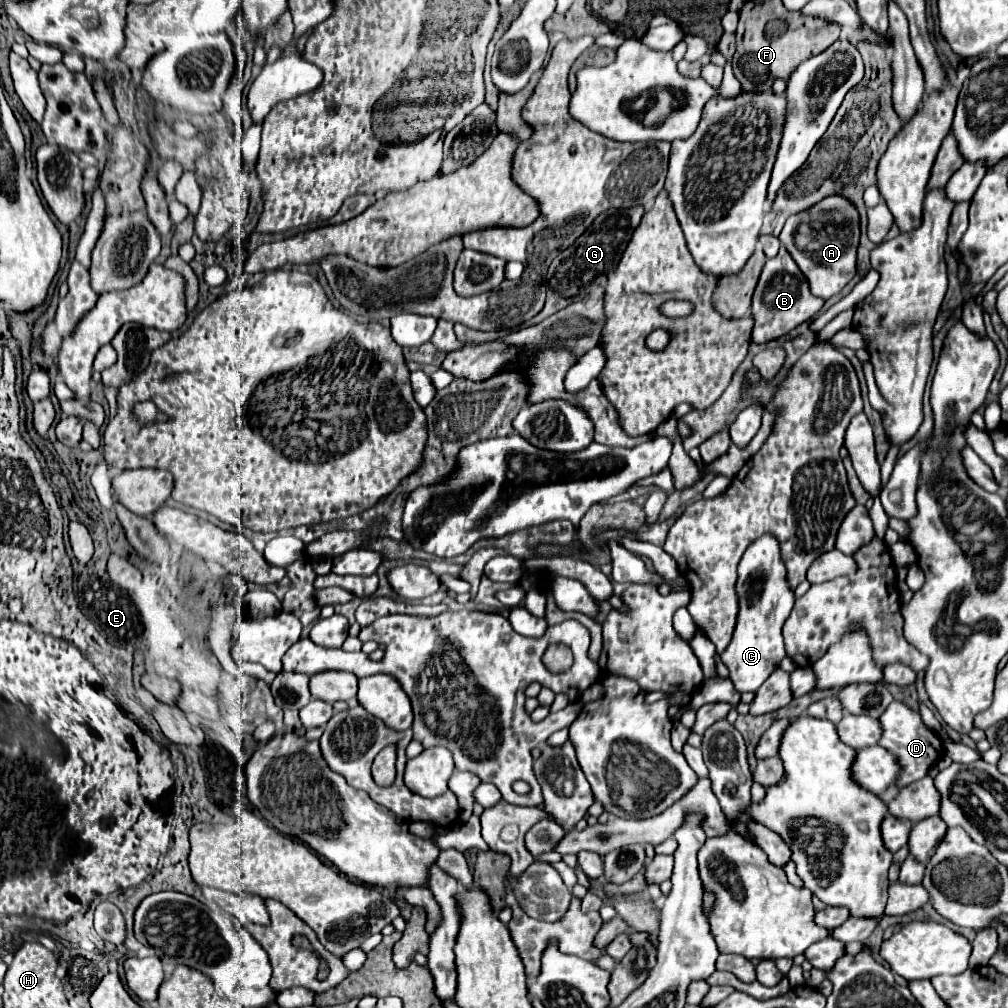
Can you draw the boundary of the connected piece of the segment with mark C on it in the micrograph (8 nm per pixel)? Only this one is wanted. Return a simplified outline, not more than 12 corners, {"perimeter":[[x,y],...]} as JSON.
{"perimeter":[[776,536],[738,564],[736,628],[720,658],[756,692],[786,656],[794,606]]}

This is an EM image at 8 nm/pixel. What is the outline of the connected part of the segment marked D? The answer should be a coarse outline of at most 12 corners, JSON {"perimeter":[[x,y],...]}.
{"perimeter":[[892,702],[878,746],[900,762],[894,790],[924,778],[944,752],[918,712]]}

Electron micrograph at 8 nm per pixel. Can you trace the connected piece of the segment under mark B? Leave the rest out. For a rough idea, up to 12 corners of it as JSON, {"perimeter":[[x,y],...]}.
{"perimeter":[[782,246],[752,298],[752,342],[776,340],[824,300]]}

